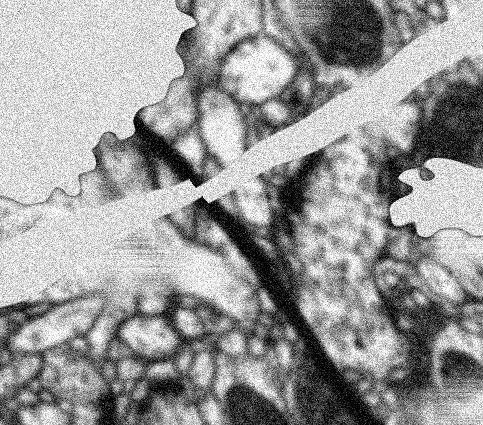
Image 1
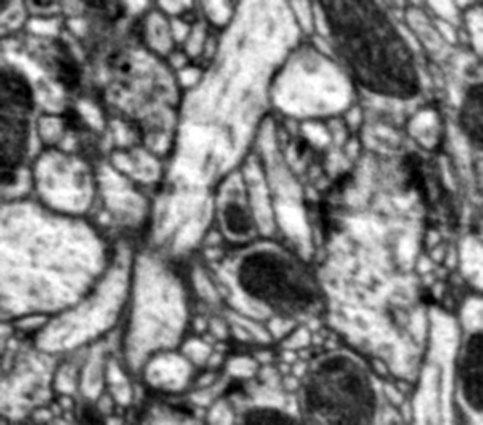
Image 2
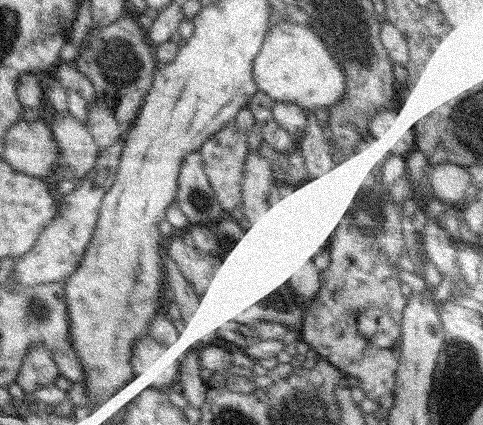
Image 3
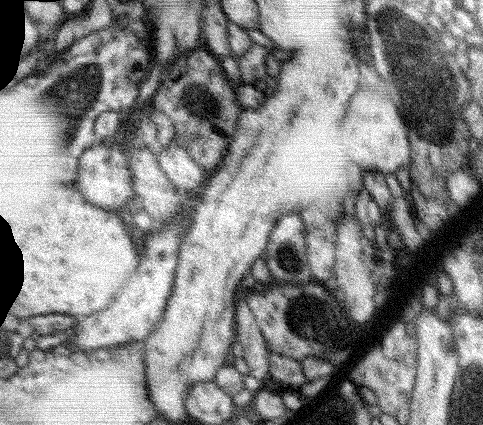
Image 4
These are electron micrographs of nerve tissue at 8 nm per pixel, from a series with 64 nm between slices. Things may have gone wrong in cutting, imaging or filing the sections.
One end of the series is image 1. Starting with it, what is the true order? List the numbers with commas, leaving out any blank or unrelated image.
1, 2, 4, 3

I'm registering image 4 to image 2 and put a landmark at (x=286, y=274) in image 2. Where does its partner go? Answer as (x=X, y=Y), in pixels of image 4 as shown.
(x=331, y=319)

